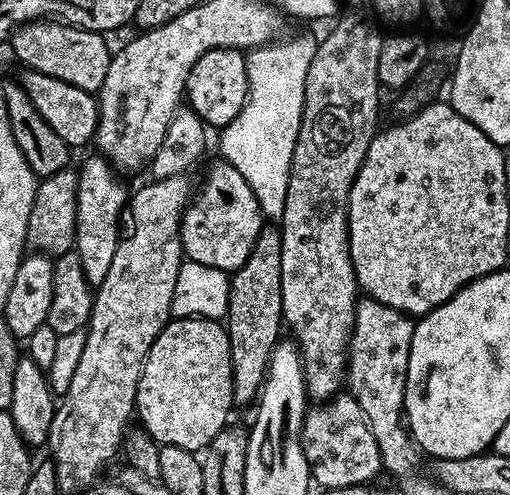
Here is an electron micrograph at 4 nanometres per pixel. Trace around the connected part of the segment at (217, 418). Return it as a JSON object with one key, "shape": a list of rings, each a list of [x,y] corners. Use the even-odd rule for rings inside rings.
{"shape":[[[203,317],[168,322],[149,348],[135,393],[135,414],[145,434],[159,446],[202,452],[228,425],[234,400],[226,325]]]}

